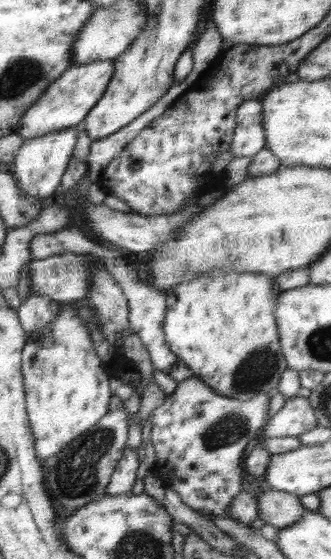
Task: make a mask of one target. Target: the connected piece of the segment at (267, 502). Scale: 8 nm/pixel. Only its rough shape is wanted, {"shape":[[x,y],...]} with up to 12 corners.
{"shape":[[264,485],[259,517],[279,530],[304,516],[301,497]]}

